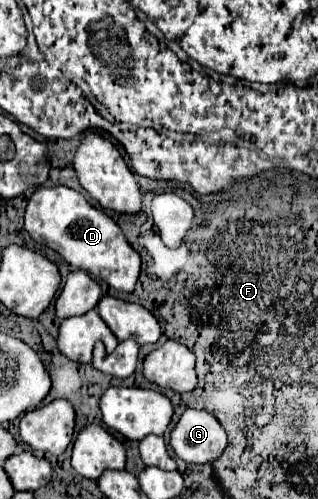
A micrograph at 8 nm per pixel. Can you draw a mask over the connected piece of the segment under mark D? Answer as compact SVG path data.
M38 187L24 215L24 229L34 241L46 241L50 249L60 253L70 265L90 271L118 291L132 293L140 275L140 255L130 247L122 229L102 209L90 205L78 191L58 187Z

